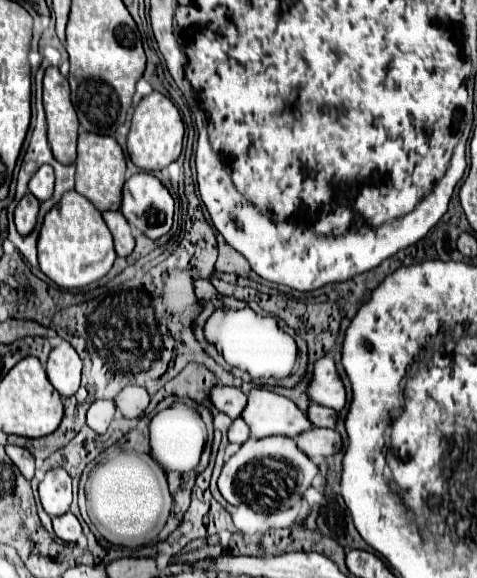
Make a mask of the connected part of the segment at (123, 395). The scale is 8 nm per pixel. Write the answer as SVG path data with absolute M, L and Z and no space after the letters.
M128 385L124 387L118 395L116 395L116 407L118 411L128 417L128 419L134 419L134 417L140 417L144 413L144 409L148 407L150 403L150 395L146 389L138 387L138 385Z

